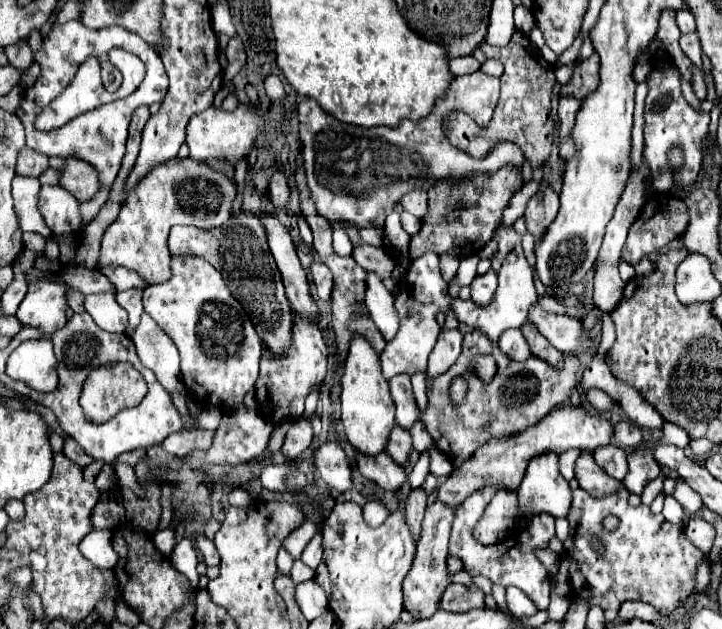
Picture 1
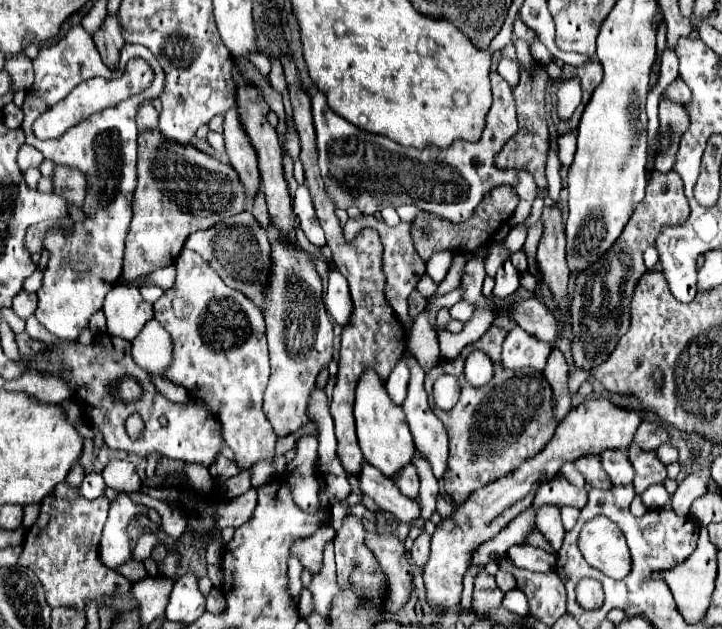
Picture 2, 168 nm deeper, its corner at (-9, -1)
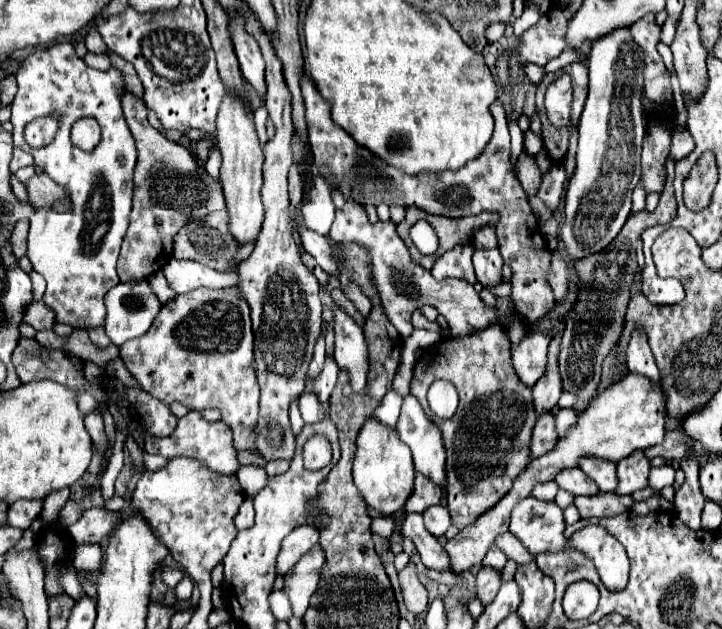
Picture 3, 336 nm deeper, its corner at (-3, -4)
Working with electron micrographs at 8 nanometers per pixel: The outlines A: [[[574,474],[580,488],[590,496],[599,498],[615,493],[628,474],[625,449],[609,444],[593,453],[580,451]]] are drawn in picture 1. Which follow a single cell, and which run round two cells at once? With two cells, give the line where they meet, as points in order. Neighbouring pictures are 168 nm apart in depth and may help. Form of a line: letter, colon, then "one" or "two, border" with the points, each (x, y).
A: two, border (592, 453), (594, 461), (606, 473), (620, 482)

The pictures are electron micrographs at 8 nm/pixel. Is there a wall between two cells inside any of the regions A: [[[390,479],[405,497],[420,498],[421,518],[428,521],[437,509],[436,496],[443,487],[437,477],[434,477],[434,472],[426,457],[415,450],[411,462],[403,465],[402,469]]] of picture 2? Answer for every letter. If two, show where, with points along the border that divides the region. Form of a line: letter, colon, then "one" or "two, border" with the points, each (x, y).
A: two, border (411, 461), (419, 480), (419, 497)

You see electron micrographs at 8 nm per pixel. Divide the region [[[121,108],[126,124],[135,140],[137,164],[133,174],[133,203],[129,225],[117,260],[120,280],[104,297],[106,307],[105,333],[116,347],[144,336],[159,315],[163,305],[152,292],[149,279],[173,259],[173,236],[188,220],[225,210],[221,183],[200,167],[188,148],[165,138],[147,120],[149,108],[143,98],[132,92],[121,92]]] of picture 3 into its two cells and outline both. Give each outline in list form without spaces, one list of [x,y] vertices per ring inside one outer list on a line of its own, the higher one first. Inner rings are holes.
[[[121,92],[121,108],[135,140],[137,164],[133,174],[133,203],[129,225],[117,260],[120,282],[150,279],[173,259],[173,236],[188,220],[225,210],[221,183],[200,167],[188,148],[165,138],[147,120],[149,108],[143,98],[132,92]]]
[[[149,279],[119,282],[107,292],[104,303],[106,317],[103,328],[111,340],[111,344],[115,344],[116,347],[122,346],[129,340],[139,338],[139,336],[144,336],[163,307],[156,293],[152,292]]]

